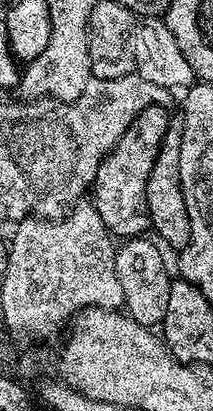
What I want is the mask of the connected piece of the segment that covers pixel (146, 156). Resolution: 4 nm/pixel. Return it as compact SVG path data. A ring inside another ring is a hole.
M149 105L132 119L132 123L124 131L120 143L112 147L112 151L96 171L96 179L92 186L92 204L100 219L104 219L104 227L118 239L138 239L142 232L150 229L148 215L148 175L152 175L152 167L156 163L156 155L162 146L164 135L170 126L172 113L165 105Z

